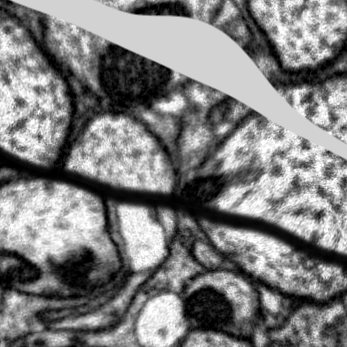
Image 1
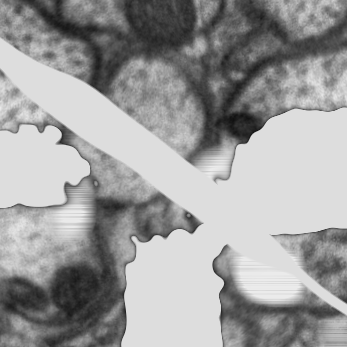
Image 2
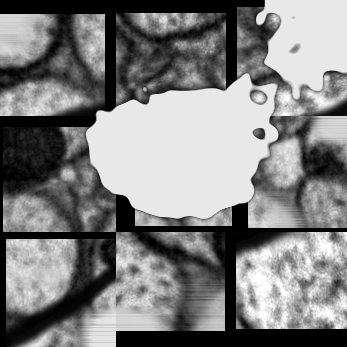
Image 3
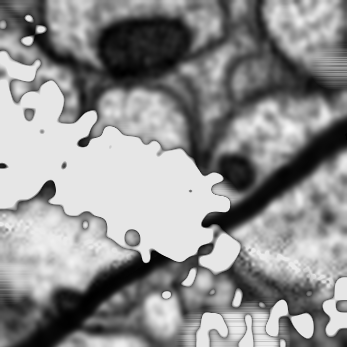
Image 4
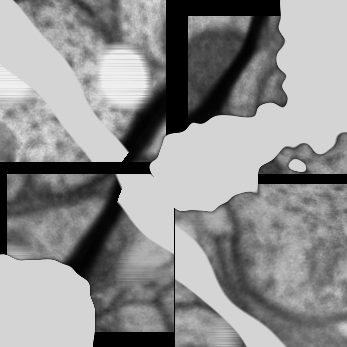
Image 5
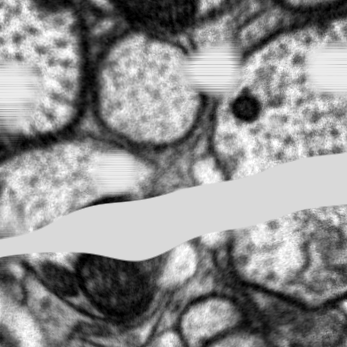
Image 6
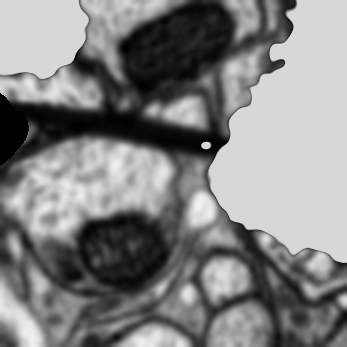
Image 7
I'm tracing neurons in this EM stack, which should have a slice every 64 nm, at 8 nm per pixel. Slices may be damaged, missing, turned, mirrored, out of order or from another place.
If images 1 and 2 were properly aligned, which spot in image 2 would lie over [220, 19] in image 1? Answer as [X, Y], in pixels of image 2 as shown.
[221, 21]

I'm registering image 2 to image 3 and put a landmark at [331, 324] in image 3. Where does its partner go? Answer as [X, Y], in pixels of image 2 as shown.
[344, 265]

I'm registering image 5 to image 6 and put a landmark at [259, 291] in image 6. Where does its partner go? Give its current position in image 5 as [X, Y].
[257, 302]

